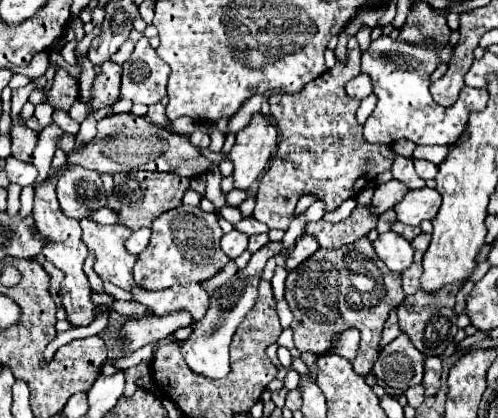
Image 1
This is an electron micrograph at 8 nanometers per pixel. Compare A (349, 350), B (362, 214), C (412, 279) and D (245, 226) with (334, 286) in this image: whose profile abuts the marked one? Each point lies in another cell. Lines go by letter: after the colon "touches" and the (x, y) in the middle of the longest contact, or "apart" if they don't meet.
A: touches (344, 331)
B: touches (343, 245)
C: touches (402, 285)
D: apart

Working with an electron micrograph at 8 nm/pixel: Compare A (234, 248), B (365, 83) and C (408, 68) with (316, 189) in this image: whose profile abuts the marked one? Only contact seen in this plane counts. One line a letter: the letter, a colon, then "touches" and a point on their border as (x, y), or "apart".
A: apart
B: touches (347, 92)
C: touches (373, 142)

